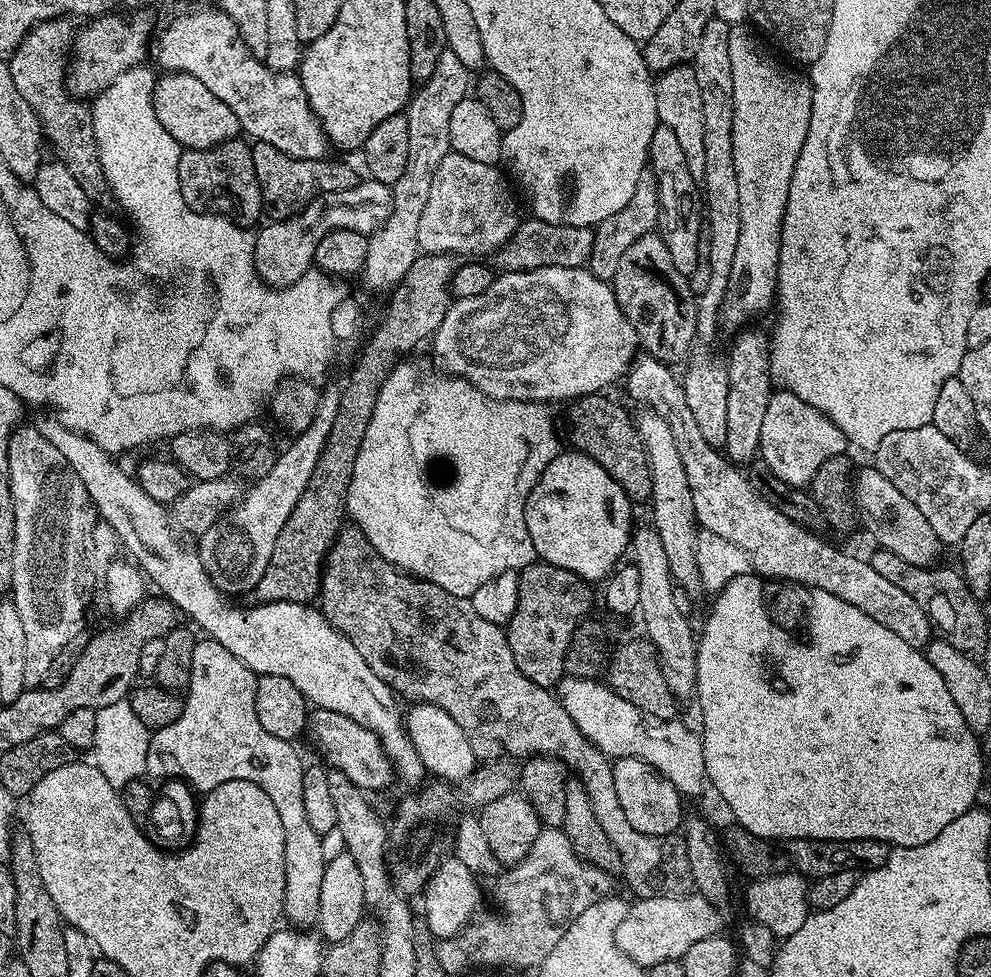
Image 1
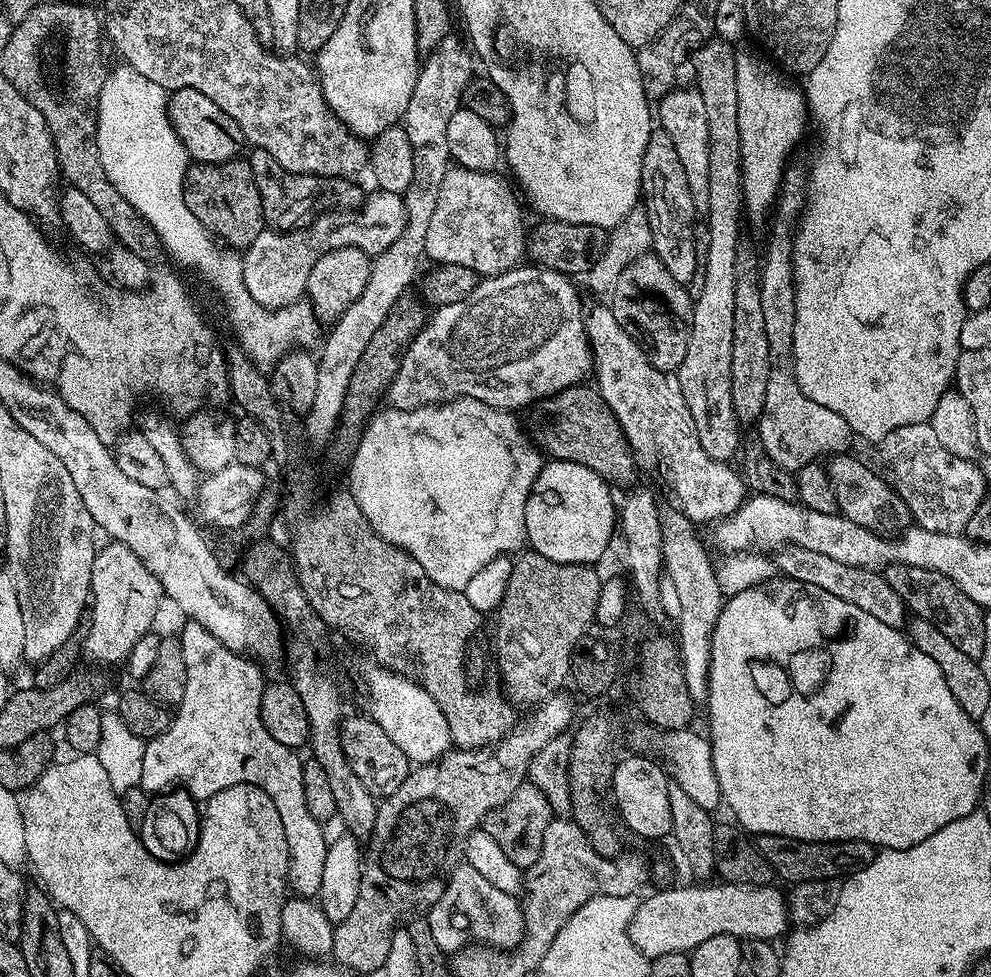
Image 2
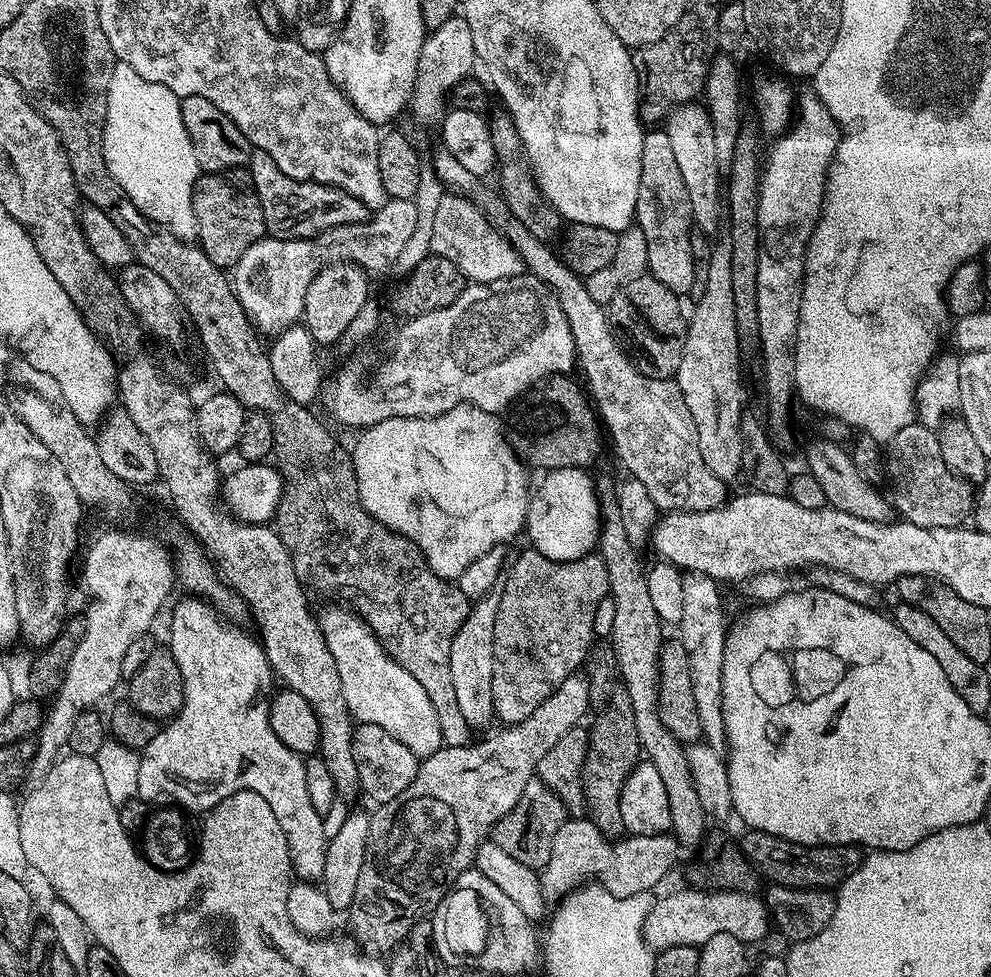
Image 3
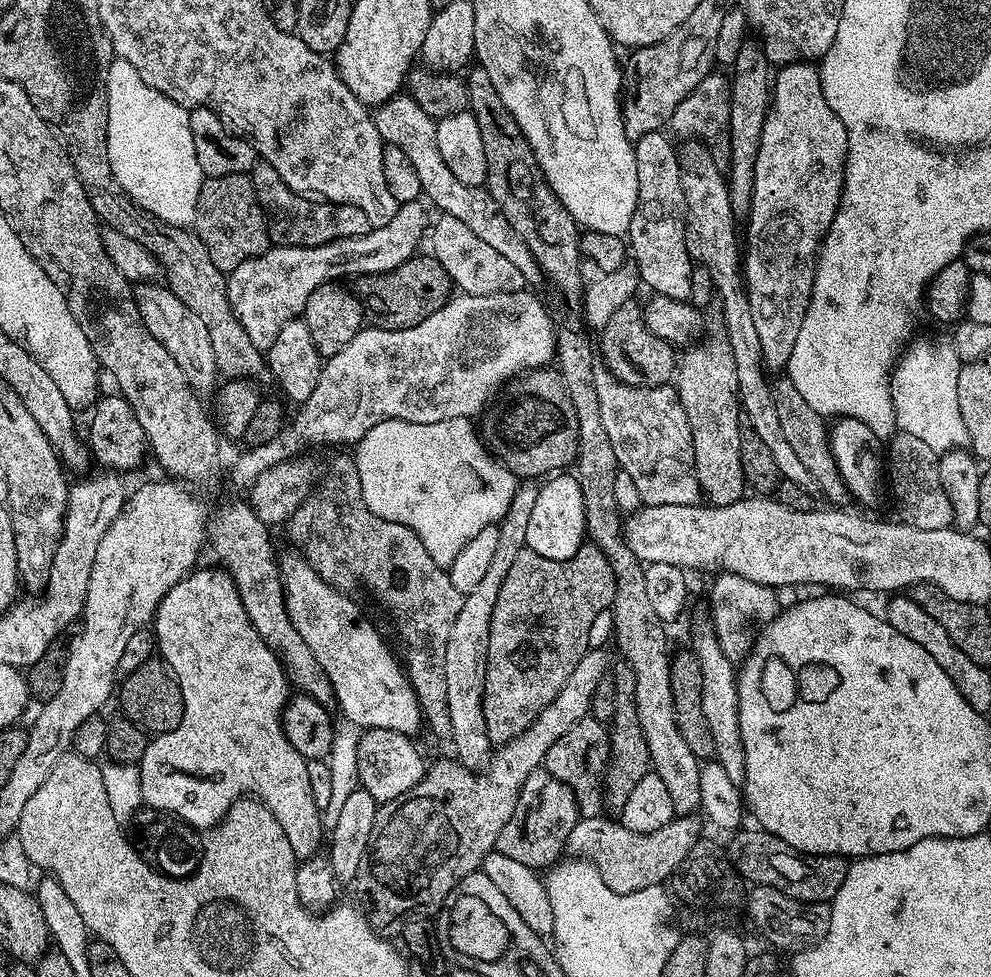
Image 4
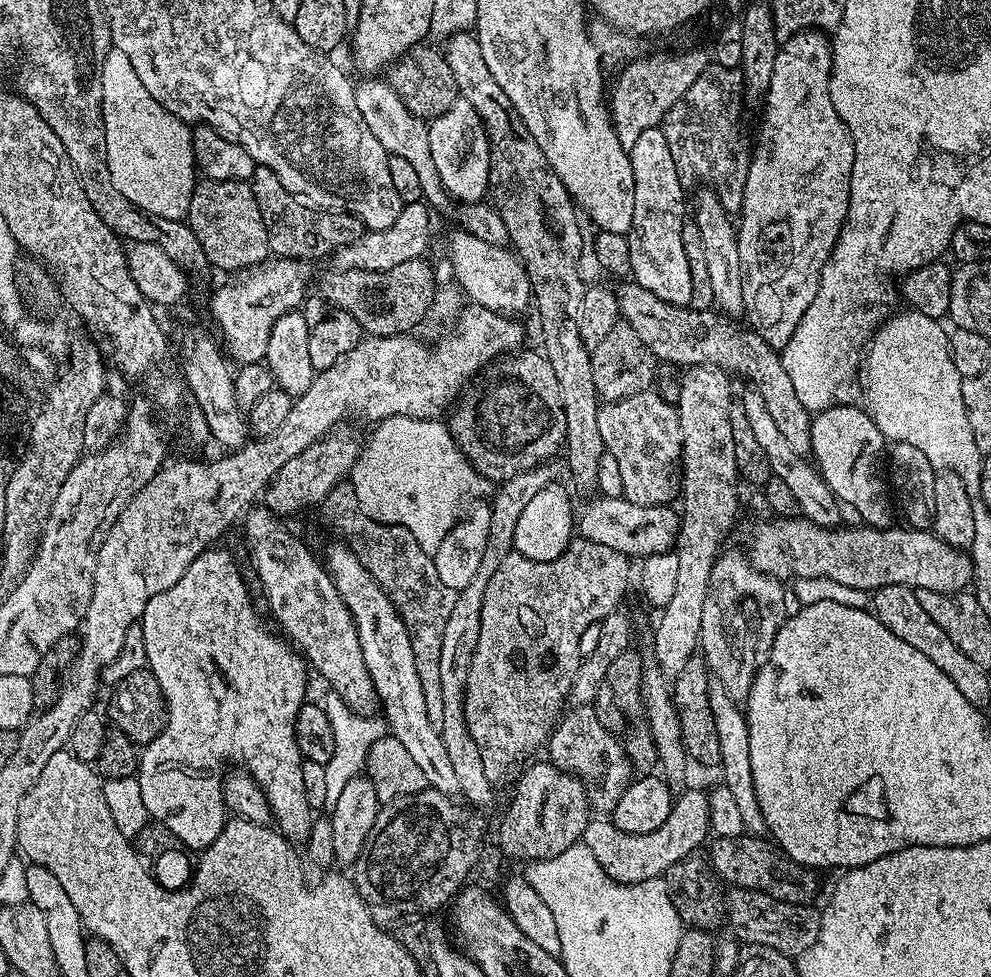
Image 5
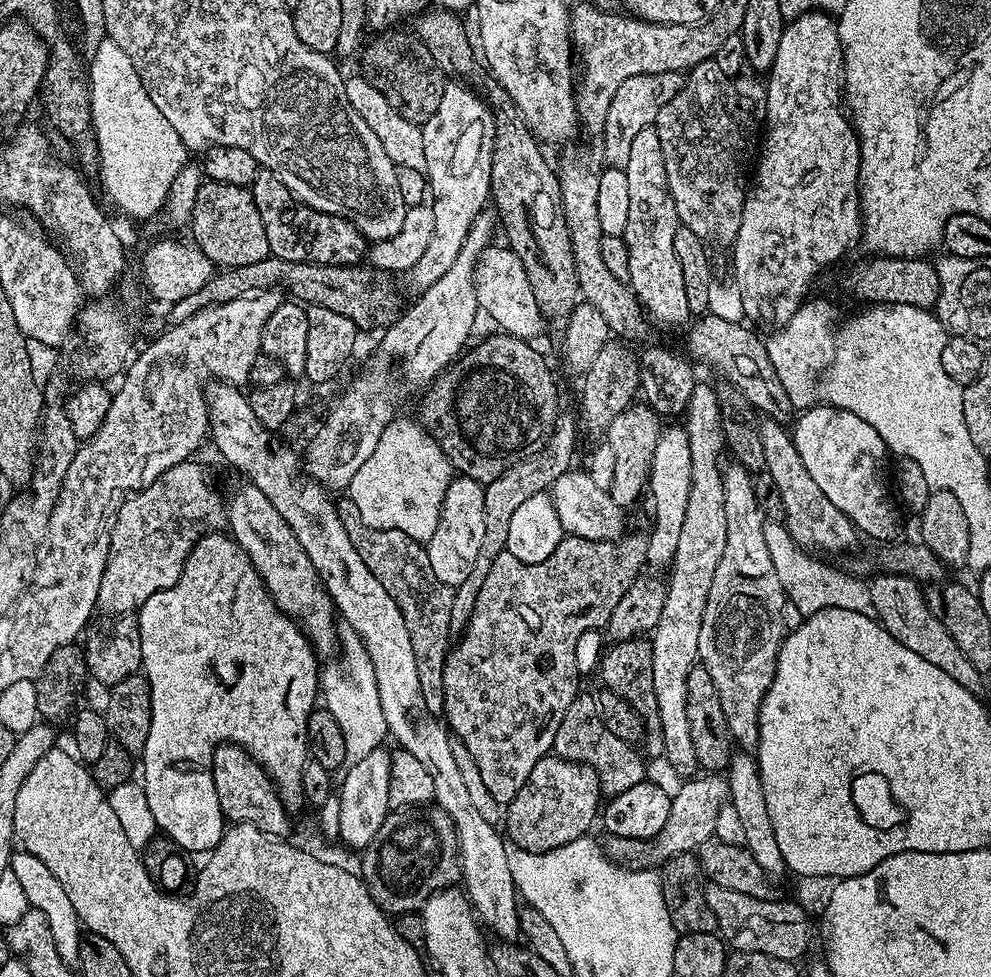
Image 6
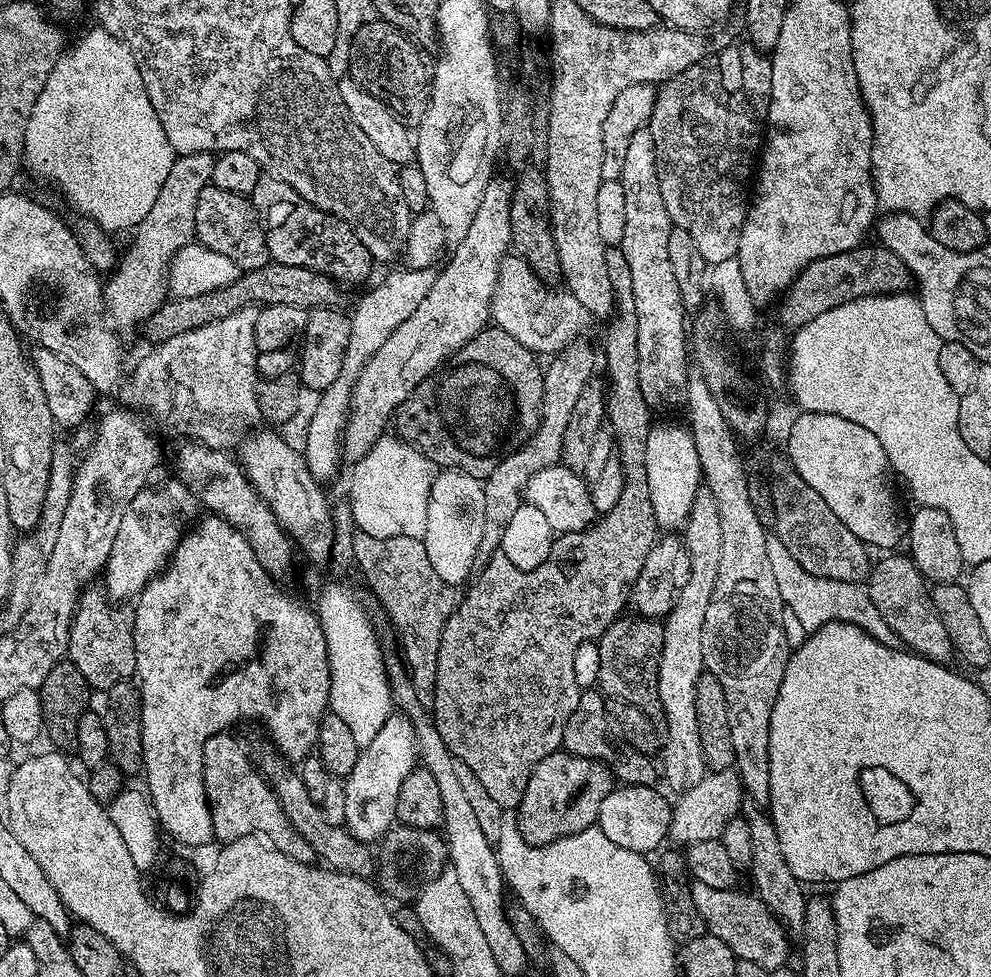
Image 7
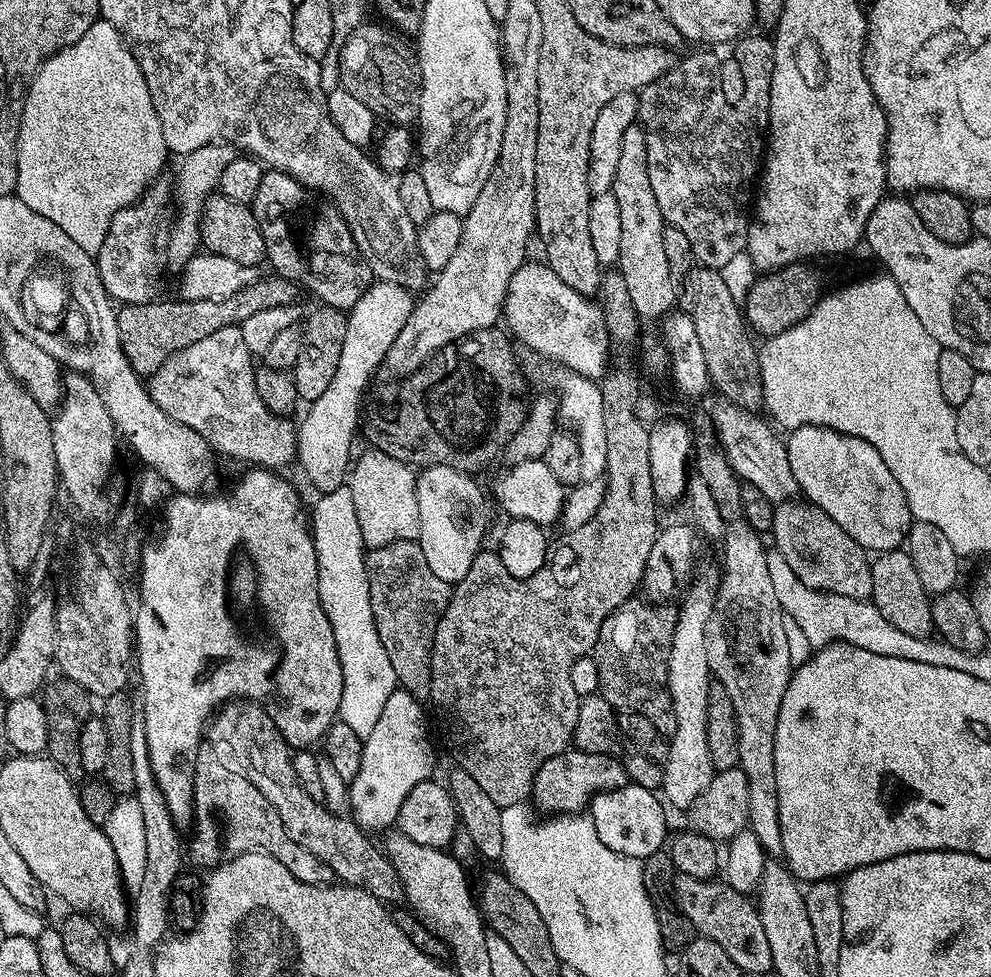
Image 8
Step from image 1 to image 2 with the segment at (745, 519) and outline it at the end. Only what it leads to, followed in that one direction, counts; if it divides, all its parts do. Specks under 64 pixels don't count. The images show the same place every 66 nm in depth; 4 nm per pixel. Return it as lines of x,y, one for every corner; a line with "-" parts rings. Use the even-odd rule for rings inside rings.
609,305
587,311
585,332
592,351
596,389
618,418
624,437
636,453
637,465
641,469
661,468
665,482
676,495
675,503
693,524
712,526
734,515
746,501
744,477
731,463
710,458
702,450
694,418
690,418
686,398
682,398
679,375
654,367
643,347
614,318
-
785,546
775,553
777,569
783,575
806,582
809,589
821,588
828,592
829,597
840,598
842,602
852,602
858,610
866,610
866,614
874,614
877,624
894,626
903,629
910,613
905,608
902,598
894,594
894,586
886,582
879,571
858,566
846,566
846,562
838,562
826,554
818,554
815,550

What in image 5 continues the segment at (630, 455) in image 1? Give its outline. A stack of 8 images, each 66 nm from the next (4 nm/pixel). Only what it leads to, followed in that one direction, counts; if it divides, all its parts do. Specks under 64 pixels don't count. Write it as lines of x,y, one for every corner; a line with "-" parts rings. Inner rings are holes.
524,351
502,355
482,368
465,387
462,398
457,399
446,420
457,446
464,451
464,457
490,482
503,482
514,474
549,463
552,455
564,447
566,414
558,390
558,378
554,378
550,362
539,351

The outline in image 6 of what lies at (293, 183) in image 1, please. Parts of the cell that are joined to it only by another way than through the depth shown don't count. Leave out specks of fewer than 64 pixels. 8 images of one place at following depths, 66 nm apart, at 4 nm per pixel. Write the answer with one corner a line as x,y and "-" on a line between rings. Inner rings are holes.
257,171
250,191
254,206
258,206
258,214
262,214
262,226
266,230
266,242
271,255
303,264
360,264
363,256
365,259
365,238
352,223
341,216
319,212
297,200
296,195
274,173

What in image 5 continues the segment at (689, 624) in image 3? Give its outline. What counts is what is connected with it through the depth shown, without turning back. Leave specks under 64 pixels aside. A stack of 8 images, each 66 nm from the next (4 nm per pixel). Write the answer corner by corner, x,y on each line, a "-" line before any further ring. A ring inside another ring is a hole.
712,682
708,685
710,694
710,714
714,714
714,730
718,734
719,748
722,753
720,767
718,769
719,779
730,790
734,797
747,835
763,837
768,831
766,818
762,814
762,806
758,806
758,793
754,791
754,773
750,766
750,734
748,733
748,719
738,709
737,701
726,694
724,685

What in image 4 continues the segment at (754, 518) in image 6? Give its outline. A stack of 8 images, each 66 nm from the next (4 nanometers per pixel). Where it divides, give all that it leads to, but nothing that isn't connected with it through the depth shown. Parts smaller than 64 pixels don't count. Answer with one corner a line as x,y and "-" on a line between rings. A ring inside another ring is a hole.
729,572
719,573
715,577
712,589
708,592
708,612
712,629
718,638
718,646
728,659
733,662
743,661
756,637
767,624
781,611
782,604
776,601
777,593
764,584
750,582
750,578
742,578

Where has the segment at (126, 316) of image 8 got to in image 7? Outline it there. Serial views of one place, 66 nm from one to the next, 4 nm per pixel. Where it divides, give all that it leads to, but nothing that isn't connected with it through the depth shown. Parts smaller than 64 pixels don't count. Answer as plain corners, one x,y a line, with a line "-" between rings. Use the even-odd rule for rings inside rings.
270,262
258,270
241,272
240,277
230,286
222,290
214,290
210,294
197,294
195,298
168,298
154,315
146,322
148,336
152,342
169,340
178,334
186,334
186,330
198,330
198,326
206,326
210,322
218,322
230,314
243,308
281,304
282,306
302,306
306,309
330,308
337,303
337,281
326,274
306,270
300,266
286,266

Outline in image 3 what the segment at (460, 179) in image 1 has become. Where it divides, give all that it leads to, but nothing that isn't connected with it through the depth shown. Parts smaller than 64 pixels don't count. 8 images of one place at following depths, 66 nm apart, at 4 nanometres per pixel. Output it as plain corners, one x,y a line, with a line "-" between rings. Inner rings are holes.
446,194
442,202
438,202
438,214
434,214
434,234
430,234
430,242
435,255
450,258
465,281
474,284
509,280
525,271
525,265
510,241
492,227
471,200
459,194

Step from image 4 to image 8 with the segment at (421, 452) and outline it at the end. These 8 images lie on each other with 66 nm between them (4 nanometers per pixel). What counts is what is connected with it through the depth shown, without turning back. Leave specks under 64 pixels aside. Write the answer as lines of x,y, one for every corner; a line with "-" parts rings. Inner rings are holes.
367,451
361,454
360,461
358,456
350,468
354,510
358,510
358,526
362,526
365,549
371,550
399,540
416,540
420,535
420,515
416,497
418,476
413,465
392,458
385,452

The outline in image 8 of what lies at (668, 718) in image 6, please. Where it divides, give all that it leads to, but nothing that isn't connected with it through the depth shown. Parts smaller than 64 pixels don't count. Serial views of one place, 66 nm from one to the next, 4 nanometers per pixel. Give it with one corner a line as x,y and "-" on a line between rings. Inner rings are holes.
701,567
692,577
692,583
678,604
674,642
670,646
668,689
674,706
676,725
668,742
668,756
662,761
662,796
669,805
672,803
674,807
684,810
691,809
702,790
710,786
714,775
710,762
710,745
706,742
706,702
710,686
714,682
710,662
706,658
706,622
710,622
710,614
714,610
721,575
719,567

